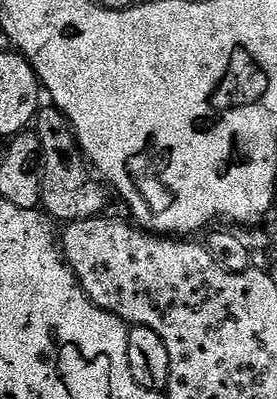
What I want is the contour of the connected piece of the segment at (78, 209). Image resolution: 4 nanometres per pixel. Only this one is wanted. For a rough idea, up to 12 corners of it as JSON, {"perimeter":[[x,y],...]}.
{"perimeter":[[55,106],[34,131],[40,202],[56,222],[89,220],[109,193]]}

